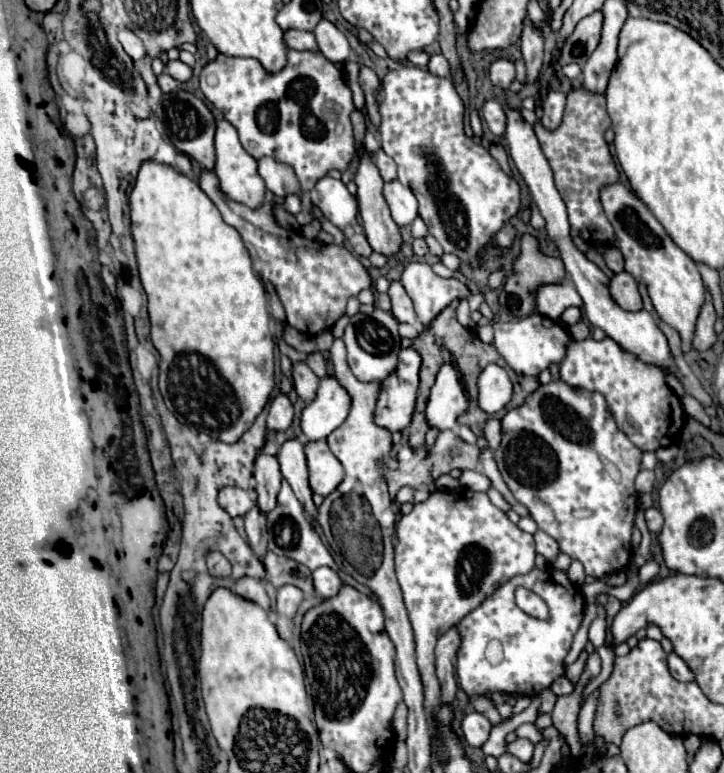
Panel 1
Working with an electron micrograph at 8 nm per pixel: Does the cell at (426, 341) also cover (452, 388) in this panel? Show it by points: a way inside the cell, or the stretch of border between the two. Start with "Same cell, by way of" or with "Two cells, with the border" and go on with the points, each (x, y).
Two cells, with the border (428, 428), (427, 421), (425, 418), (427, 398), (429, 398), (431, 386), (433, 385), (435, 378), (437, 377), (440, 367), (444, 364), (444, 361)

